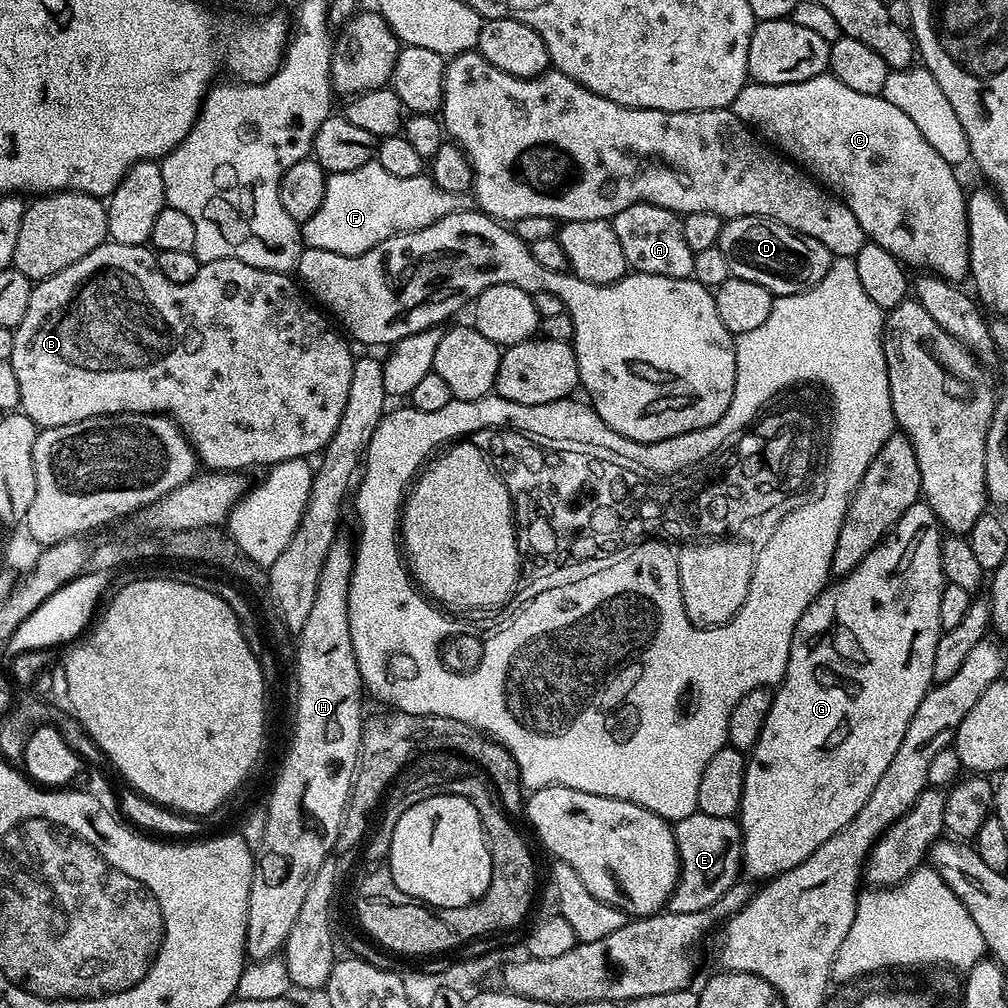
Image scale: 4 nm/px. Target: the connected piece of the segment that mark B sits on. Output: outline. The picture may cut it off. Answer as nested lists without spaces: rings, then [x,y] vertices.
[[[102,243],[90,250],[86,258],[78,258],[74,266],[66,266],[66,270],[33,283],[26,318],[22,318],[20,325],[14,329],[14,354],[10,361],[18,378],[19,411],[30,417],[40,430],[70,426],[70,422],[82,422],[95,416],[113,416],[119,412],[154,412],[171,416],[183,430],[184,437],[192,443],[199,463],[213,472],[239,472],[249,470],[255,464],[271,466],[287,460],[312,458],[315,452],[316,455],[323,453],[330,438],[334,438],[334,430],[338,430],[338,422],[342,419],[342,410],[346,410],[354,352],[348,349],[349,341],[324,321],[325,313],[315,303],[300,300],[299,291],[301,289],[291,275],[246,266],[246,262],[237,260],[215,260],[201,264],[198,274],[194,274],[190,282],[170,282],[170,278],[158,270],[156,252],[151,247]]]

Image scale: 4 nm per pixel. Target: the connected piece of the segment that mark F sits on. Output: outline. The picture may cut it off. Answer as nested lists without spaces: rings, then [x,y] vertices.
[[[373,159],[366,162],[366,166],[358,166],[358,170],[333,172],[328,176],[322,206],[314,210],[310,219],[303,221],[302,240],[309,248],[330,250],[334,254],[347,256],[361,256],[366,250],[378,246],[378,242],[386,242],[386,238],[422,230],[422,226],[434,226],[438,218],[446,218],[446,214],[451,212],[471,209],[473,204],[471,195],[442,190],[442,186],[432,181],[431,175],[421,174],[414,178],[398,178],[395,174],[388,173],[376,159]]]

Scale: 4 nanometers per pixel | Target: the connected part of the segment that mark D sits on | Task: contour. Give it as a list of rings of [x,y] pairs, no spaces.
[[[739,216],[725,220],[718,246],[722,254],[726,254],[726,262],[730,262],[732,275],[766,286],[773,297],[793,296],[810,290],[826,278],[834,259],[832,251],[818,242],[818,238],[803,236],[801,232],[764,216]]]

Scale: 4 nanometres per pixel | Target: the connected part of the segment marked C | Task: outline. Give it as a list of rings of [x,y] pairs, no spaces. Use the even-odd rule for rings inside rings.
[[[825,74],[822,76],[815,76],[810,78],[806,82],[790,82],[789,84],[758,84],[755,82],[749,82],[744,85],[742,90],[738,90],[738,98],[734,98],[732,103],[731,112],[739,118],[743,124],[747,124],[749,128],[755,130],[769,145],[775,146],[787,159],[795,162],[803,171],[807,172],[809,176],[815,178],[825,189],[831,190],[839,199],[844,201],[846,206],[850,206],[850,214],[854,214],[854,218],[858,218],[858,226],[862,226],[865,237],[871,243],[882,246],[882,250],[890,250],[890,254],[894,254],[905,265],[920,268],[916,270],[923,270],[928,274],[935,274],[944,280],[950,280],[953,282],[960,282],[969,275],[968,267],[970,266],[970,246],[968,245],[968,202],[966,199],[966,188],[960,185],[960,180],[956,177],[957,169],[953,165],[946,162],[946,158],[942,158],[942,154],[938,154],[938,150],[934,150],[934,146],[930,146],[930,142],[926,142],[926,138],[922,138],[922,134],[918,131],[918,126],[914,126],[914,121],[908,115],[902,114],[902,110],[898,106],[894,106],[894,102],[886,102],[886,98],[881,94],[879,96],[871,96],[870,94],[858,94],[858,90],[850,90],[850,86],[846,86],[846,82],[842,82],[837,76],[831,74]]]

